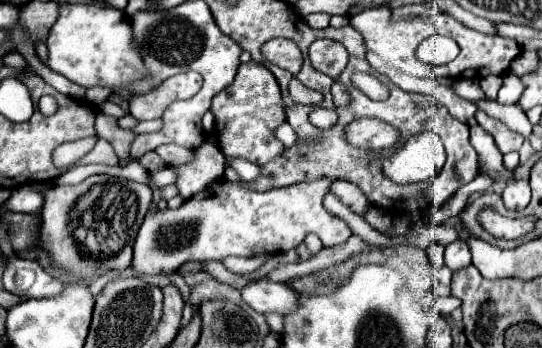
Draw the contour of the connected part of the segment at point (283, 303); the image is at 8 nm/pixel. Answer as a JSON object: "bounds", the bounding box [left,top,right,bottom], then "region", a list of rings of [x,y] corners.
{"bounds":[240,281,300,317],"region":[[[256,281],[246,285],[240,293],[242,299],[258,313],[278,313],[286,317],[300,307],[298,293],[284,283]]]}

